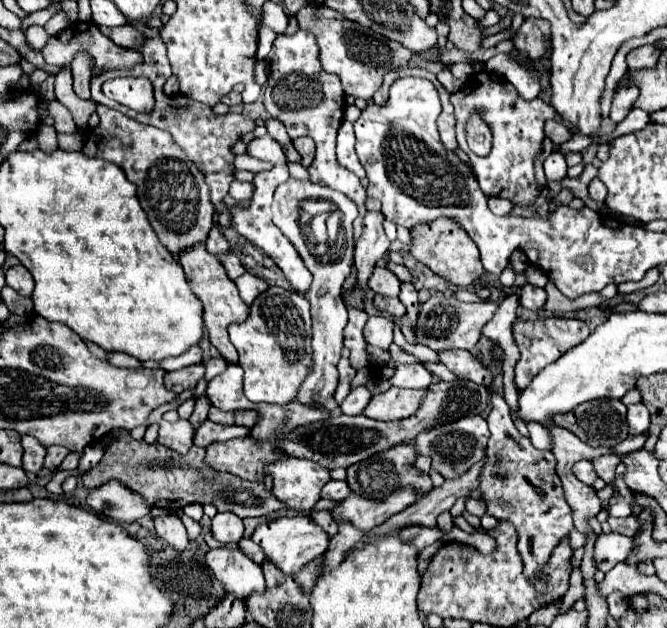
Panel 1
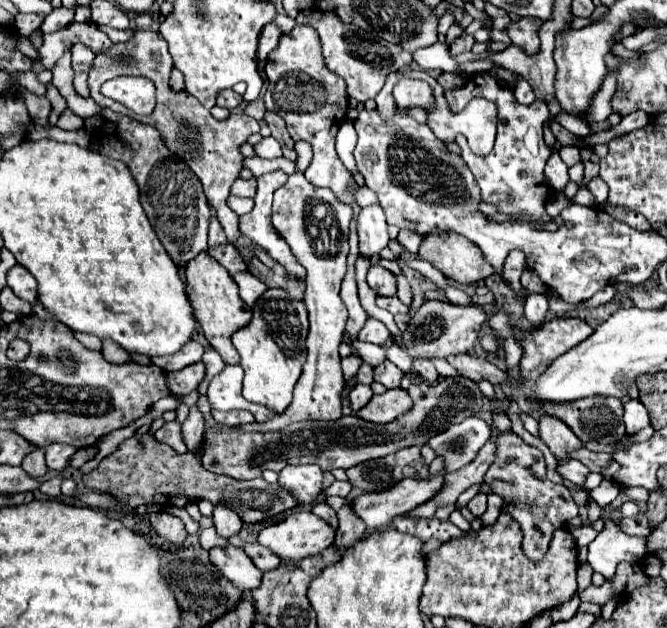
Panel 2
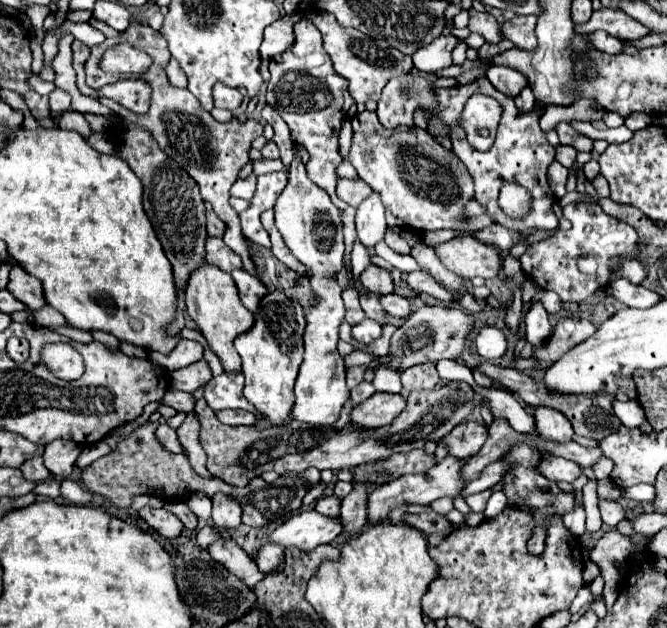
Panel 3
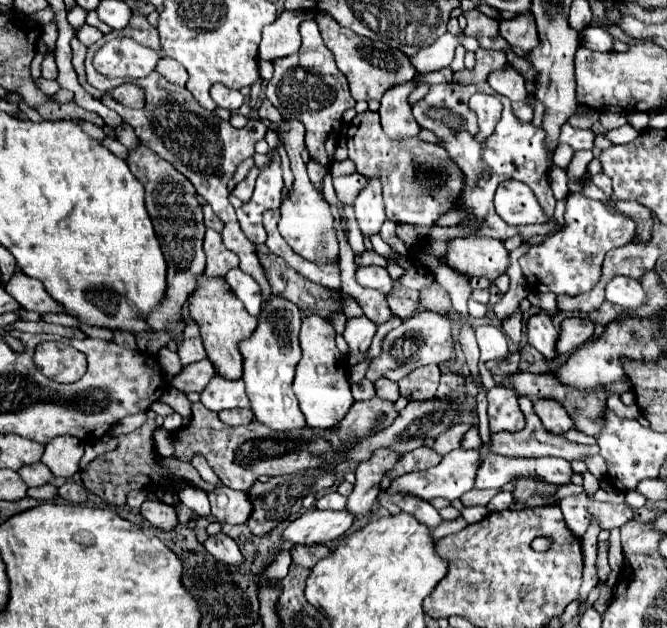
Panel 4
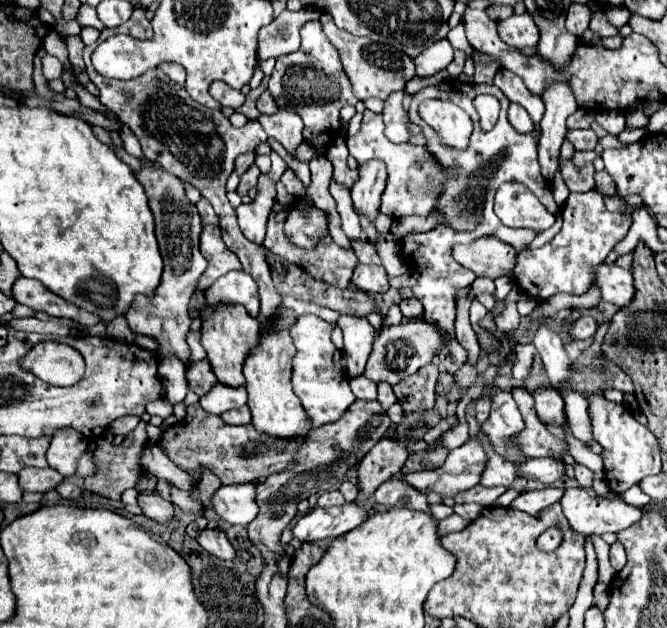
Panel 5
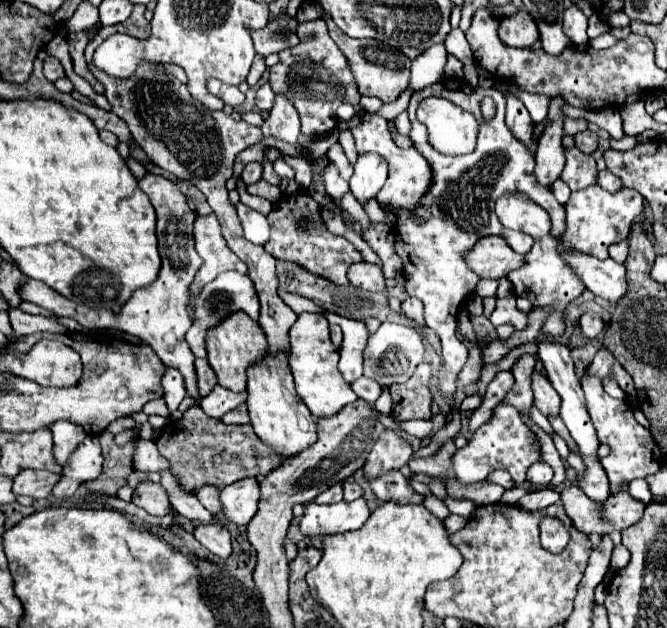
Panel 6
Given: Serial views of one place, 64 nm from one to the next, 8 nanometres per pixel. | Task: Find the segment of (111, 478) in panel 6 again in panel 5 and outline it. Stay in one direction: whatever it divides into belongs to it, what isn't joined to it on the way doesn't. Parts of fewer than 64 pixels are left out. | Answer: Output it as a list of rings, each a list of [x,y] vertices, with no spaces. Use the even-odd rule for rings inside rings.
[[[140,422],[126,438],[120,446],[114,446],[112,440],[108,438],[98,438],[98,448],[96,448],[96,466],[98,466],[98,472],[96,476],[90,476],[84,480],[84,488],[88,492],[94,492],[94,494],[100,494],[100,496],[106,496],[114,502],[120,502],[120,494],[126,490],[126,488],[134,488],[134,484],[140,480],[140,476],[144,474],[142,468],[140,468],[140,452],[146,444],[146,422]]]

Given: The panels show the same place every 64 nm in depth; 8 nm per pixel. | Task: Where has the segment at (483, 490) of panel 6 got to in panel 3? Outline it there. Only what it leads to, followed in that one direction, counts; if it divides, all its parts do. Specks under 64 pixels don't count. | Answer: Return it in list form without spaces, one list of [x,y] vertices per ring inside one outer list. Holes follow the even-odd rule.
[[[486,490],[486,492],[478,492],[478,494],[472,494],[468,496],[468,506],[470,510],[484,510],[486,508],[486,502],[490,498],[492,490]]]

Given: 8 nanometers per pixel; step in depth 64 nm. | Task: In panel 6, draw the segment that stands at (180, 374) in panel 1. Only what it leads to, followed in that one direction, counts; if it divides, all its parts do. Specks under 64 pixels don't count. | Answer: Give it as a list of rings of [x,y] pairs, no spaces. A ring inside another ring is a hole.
[[[196,358],[196,374],[198,374],[200,394],[202,394],[202,396],[210,394],[218,382],[216,382],[216,374],[214,374],[214,370],[212,370],[212,366],[208,364],[206,358]]]

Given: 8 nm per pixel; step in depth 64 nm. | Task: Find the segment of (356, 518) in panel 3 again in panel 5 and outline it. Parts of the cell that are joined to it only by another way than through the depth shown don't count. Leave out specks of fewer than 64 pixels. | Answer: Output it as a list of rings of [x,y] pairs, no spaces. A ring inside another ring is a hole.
[[[384,436],[358,466],[360,492],[364,496],[372,496],[384,480],[400,472],[408,454],[410,450],[406,446],[402,446],[392,436]]]

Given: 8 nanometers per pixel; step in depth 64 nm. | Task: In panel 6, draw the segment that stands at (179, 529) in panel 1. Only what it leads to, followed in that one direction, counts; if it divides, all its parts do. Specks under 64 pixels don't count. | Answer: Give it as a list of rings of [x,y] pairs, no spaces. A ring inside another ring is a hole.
[[[142,480],[132,494],[132,502],[144,508],[152,516],[166,516],[170,514],[170,502],[166,490],[150,480]]]

